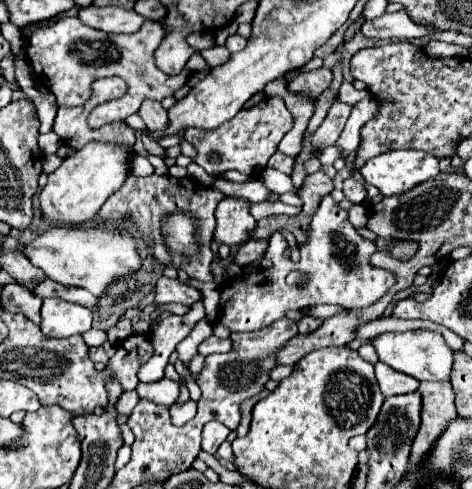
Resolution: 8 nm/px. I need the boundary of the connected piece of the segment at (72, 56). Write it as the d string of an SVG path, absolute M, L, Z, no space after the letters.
M63 16L61 20L55 20L51 26L43 24L31 28L27 58L31 62L35 80L41 84L45 82L45 88L57 98L57 104L65 106L85 104L91 96L93 80L101 76L123 76L129 88L127 94L119 100L101 104L91 112L91 126L99 128L107 122L125 120L129 114L135 114L143 98L163 100L165 96L173 96L173 92L179 90L193 72L207 68L205 60L197 56L189 60L187 70L183 70L177 76L167 76L155 66L155 44L161 44L161 24L153 20L145 20L145 24L133 34L107 34L95 28L87 28L85 24L81 24L79 18Z

